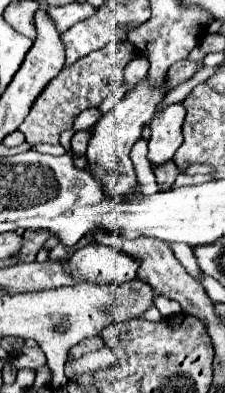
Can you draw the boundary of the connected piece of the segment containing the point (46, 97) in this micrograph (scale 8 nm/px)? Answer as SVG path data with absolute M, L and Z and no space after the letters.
M107 43L95 53L89 53L87 57L79 59L77 63L63 67L61 73L43 89L43 93L37 97L37 101L31 107L31 113L27 119L21 123L19 131L25 135L27 143L39 145L39 143L49 143L57 145L59 143L59 133L63 129L73 129L75 117L89 107L99 107L103 99L115 89L115 79L117 69L125 69L125 65L135 59L133 47L129 43Z

